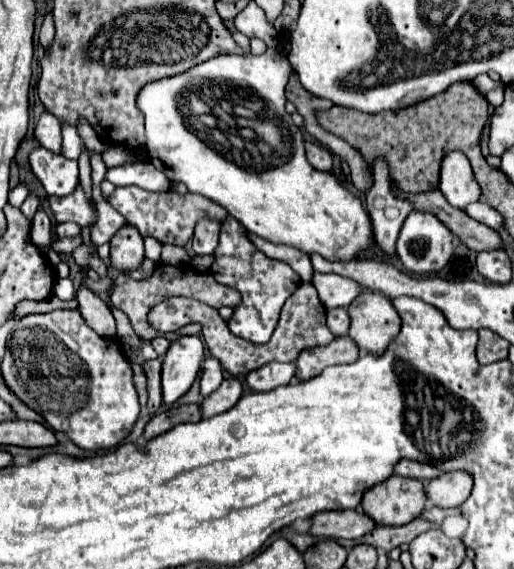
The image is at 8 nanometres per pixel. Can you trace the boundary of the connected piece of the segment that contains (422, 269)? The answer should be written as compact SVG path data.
M410 212L400 230L396 252L408 272L434 274L434 272L440 272L450 262L454 254L454 236L436 216L424 214L424 212Z

